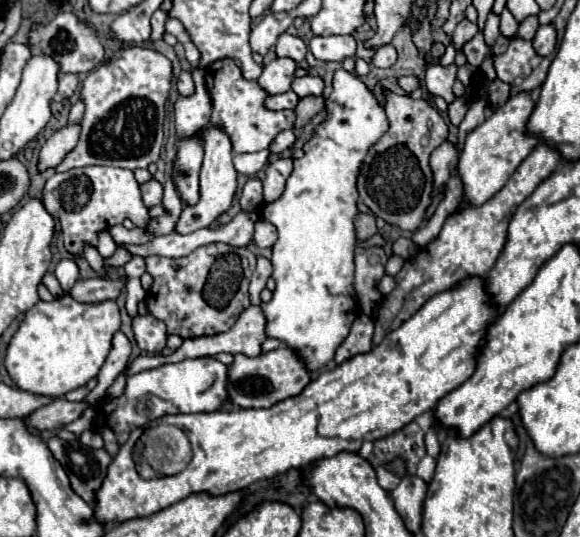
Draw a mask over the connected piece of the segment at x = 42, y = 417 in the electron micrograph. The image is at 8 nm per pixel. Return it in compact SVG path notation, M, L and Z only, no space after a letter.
M56 397L52 399L52 403L36 409L32 415L30 415L30 425L38 431L44 431L44 429L60 429L72 421L76 421L88 407L92 407L88 401L68 401L68 399L62 399L62 397Z

